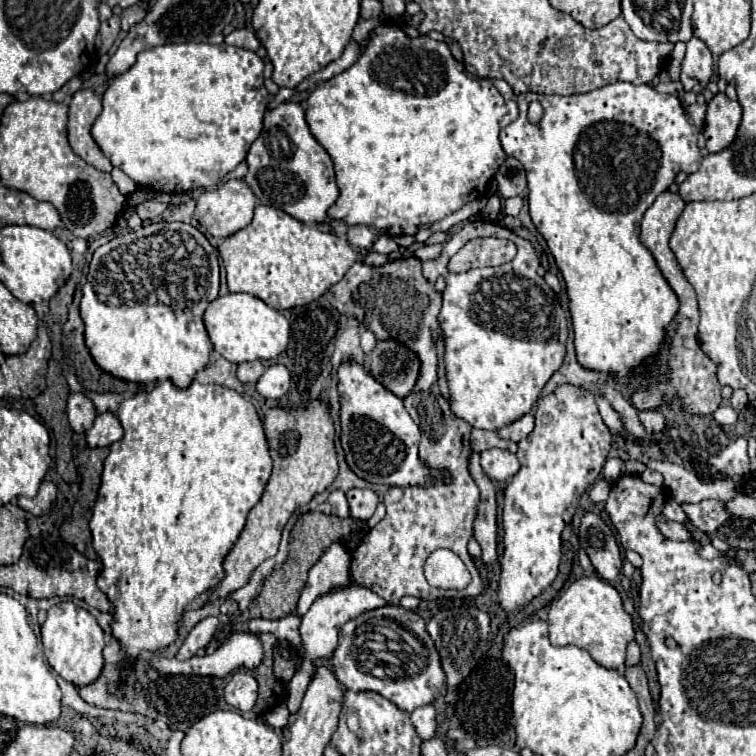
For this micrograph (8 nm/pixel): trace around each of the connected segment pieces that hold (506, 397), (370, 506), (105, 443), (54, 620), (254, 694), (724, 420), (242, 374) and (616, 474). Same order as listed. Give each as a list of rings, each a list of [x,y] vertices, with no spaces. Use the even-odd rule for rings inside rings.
[[[470,221],[462,227],[458,227],[450,241],[446,241],[444,251],[438,259],[422,263],[422,271],[428,279],[428,283],[434,283],[438,277],[446,279],[446,289],[442,293],[442,309],[438,313],[438,323],[444,331],[446,339],[446,377],[450,385],[450,407],[456,417],[464,419],[472,427],[478,429],[488,429],[488,431],[498,431],[522,415],[530,413],[532,407],[536,405],[540,391],[548,383],[554,371],[560,369],[562,359],[564,359],[564,345],[568,339],[568,329],[566,329],[566,315],[560,307],[558,295],[546,285],[546,281],[536,273],[540,265],[540,259],[530,245],[530,241],[518,237],[510,229],[498,223],[490,221]],[[474,237],[504,237],[516,243],[518,253],[514,261],[504,263],[500,267],[492,269],[472,269],[468,273],[450,273],[446,269],[448,259],[458,251],[466,241]]]
[[[350,489],[346,493],[346,497],[348,497],[348,505],[350,505],[350,515],[354,519],[366,521],[368,517],[372,517],[372,513],[378,505],[378,495],[372,489]]]
[[[110,411],[100,413],[92,425],[92,429],[86,431],[86,441],[90,447],[110,447],[114,441],[122,439],[124,431],[118,421],[118,417]]]
[[[62,601],[50,607],[48,617],[42,625],[42,643],[44,643],[44,655],[50,667],[68,683],[82,687],[98,679],[104,667],[104,659],[102,659],[104,631],[86,609],[76,607],[72,601]]]
[[[237,672],[226,685],[223,694],[228,705],[240,711],[250,711],[258,698],[258,683],[251,673]]]
[[[730,405],[720,406],[713,414],[713,418],[722,426],[737,422],[738,414]]]
[[[248,361],[248,363],[238,365],[236,375],[242,383],[254,383],[262,373],[264,373],[264,365],[260,361]]]
[[[608,459],[604,465],[604,477],[606,481],[618,481],[624,473],[624,463],[620,459]]]

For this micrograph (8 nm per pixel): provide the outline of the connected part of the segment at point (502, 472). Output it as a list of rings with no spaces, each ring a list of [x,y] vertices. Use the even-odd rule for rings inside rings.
[[[488,449],[482,451],[482,471],[492,479],[492,481],[508,481],[514,477],[520,469],[520,463],[514,453],[504,451],[504,449]]]

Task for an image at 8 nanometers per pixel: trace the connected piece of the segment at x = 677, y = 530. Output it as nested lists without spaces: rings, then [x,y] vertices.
[[[662,515],[658,517],[658,531],[662,531],[662,535],[666,535],[666,539],[674,539],[674,541],[686,541],[686,539],[692,539],[690,531],[688,531],[682,523],[666,521]]]

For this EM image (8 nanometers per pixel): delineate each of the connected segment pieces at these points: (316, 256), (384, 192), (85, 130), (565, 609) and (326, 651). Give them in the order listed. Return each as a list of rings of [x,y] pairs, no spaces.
[[[266,205],[256,207],[252,223],[232,237],[226,237],[218,253],[232,293],[256,295],[278,311],[302,307],[320,299],[342,279],[344,269],[360,261],[358,251],[354,251],[346,239],[324,233],[314,223],[300,223],[288,213]]]
[[[388,19],[382,21],[368,35],[366,51],[360,55],[360,59],[350,69],[346,69],[340,75],[328,79],[326,83],[320,83],[310,93],[310,101],[308,101],[308,109],[306,109],[306,123],[308,125],[312,123],[312,129],[310,129],[312,135],[330,153],[330,157],[334,161],[336,183],[338,183],[338,189],[340,189],[340,195],[338,195],[336,203],[330,207],[328,215],[332,219],[340,219],[340,221],[344,221],[348,225],[376,225],[378,229],[382,229],[388,235],[416,235],[418,229],[422,229],[422,227],[428,229],[432,223],[436,223],[436,221],[444,219],[446,215],[458,211],[464,203],[484,195],[488,181],[494,177],[494,173],[498,171],[498,167],[506,159],[506,153],[504,153],[504,149],[500,145],[498,133],[510,121],[514,121],[514,117],[508,113],[504,97],[494,87],[494,83],[490,79],[480,79],[480,77],[468,75],[466,69],[452,57],[448,45],[444,41],[442,43],[434,41],[428,35],[412,39],[412,37],[408,37],[404,33],[404,29],[398,23],[388,21]]]
[[[80,89],[72,95],[70,113],[68,113],[68,141],[72,151],[82,157],[86,163],[100,171],[112,171],[112,163],[100,151],[90,135],[90,127],[94,119],[100,115],[102,103],[90,89]]]
[[[580,577],[562,589],[550,603],[548,625],[552,645],[576,645],[586,649],[592,659],[606,669],[624,667],[626,647],[634,641],[632,617],[624,611],[620,593],[600,577]]]
[[[350,585],[344,591],[336,591],[336,593],[326,593],[322,597],[318,597],[312,607],[308,609],[308,613],[302,617],[302,625],[300,625],[300,635],[302,635],[302,643],[306,649],[306,665],[310,665],[310,661],[314,659],[324,659],[330,657],[330,653],[336,649],[338,645],[338,633],[342,629],[342,625],[370,609],[376,607],[384,607],[386,601],[376,595],[374,591],[366,589],[366,587],[358,587],[358,585]]]

